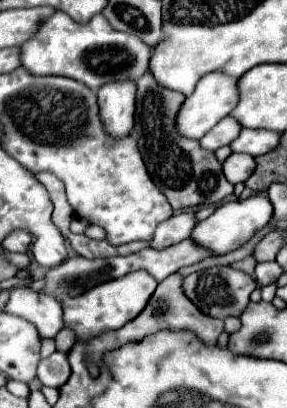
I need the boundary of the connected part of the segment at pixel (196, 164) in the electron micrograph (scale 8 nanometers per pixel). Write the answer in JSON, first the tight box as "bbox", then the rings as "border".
{"bbox":[135,73,233,209],"border":[[[151,73],[137,81],[137,111],[135,111],[135,137],[139,153],[147,171],[159,191],[165,193],[169,203],[177,209],[195,205],[217,205],[233,193],[233,185],[225,179],[223,167],[213,151],[207,151],[199,141],[185,139],[177,133],[175,119],[185,101],[183,93],[161,87]]]}

